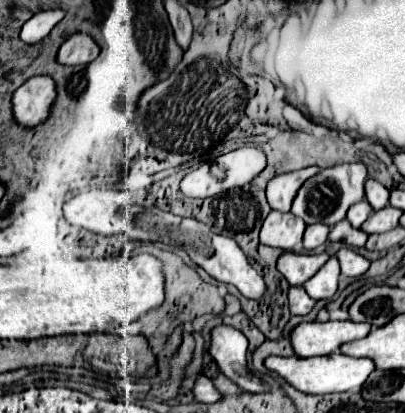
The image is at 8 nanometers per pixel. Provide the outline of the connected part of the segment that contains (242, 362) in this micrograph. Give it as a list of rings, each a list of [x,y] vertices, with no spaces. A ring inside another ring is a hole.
[[[221,325],[213,329],[213,343],[211,343],[211,355],[217,361],[219,369],[237,383],[247,393],[263,393],[269,391],[269,385],[263,383],[259,377],[255,377],[247,369],[247,337],[227,325]]]

